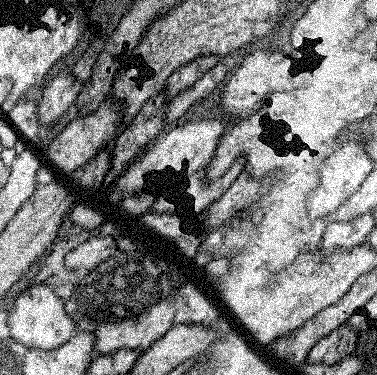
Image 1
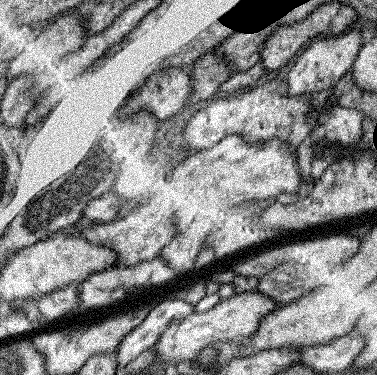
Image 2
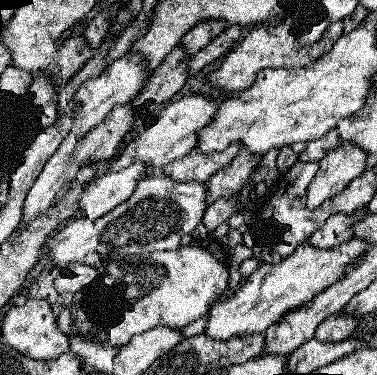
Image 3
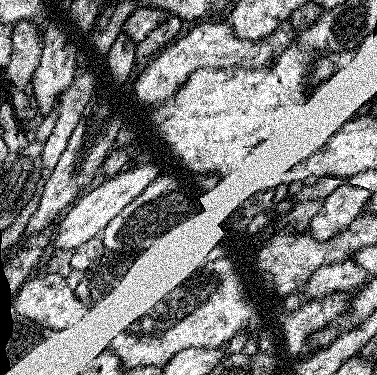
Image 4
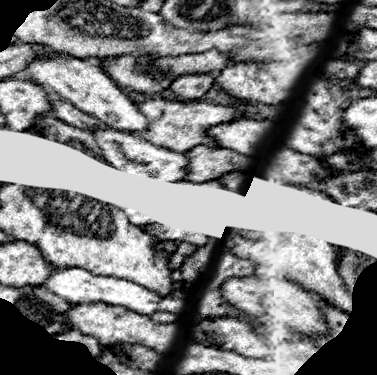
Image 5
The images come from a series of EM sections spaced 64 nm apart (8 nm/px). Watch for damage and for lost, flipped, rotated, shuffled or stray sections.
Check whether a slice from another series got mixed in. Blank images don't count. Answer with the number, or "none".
none

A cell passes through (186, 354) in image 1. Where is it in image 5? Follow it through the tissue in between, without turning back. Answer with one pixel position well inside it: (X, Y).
(18, 264)

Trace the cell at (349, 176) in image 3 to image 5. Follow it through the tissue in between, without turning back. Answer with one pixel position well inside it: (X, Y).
(242, 294)

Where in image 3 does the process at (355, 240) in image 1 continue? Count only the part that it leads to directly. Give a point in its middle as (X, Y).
(336, 231)

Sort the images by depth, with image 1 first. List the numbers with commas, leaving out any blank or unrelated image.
1, 3, 4, 2, 5

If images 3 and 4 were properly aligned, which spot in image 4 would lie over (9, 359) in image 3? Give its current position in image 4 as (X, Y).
(28, 332)

